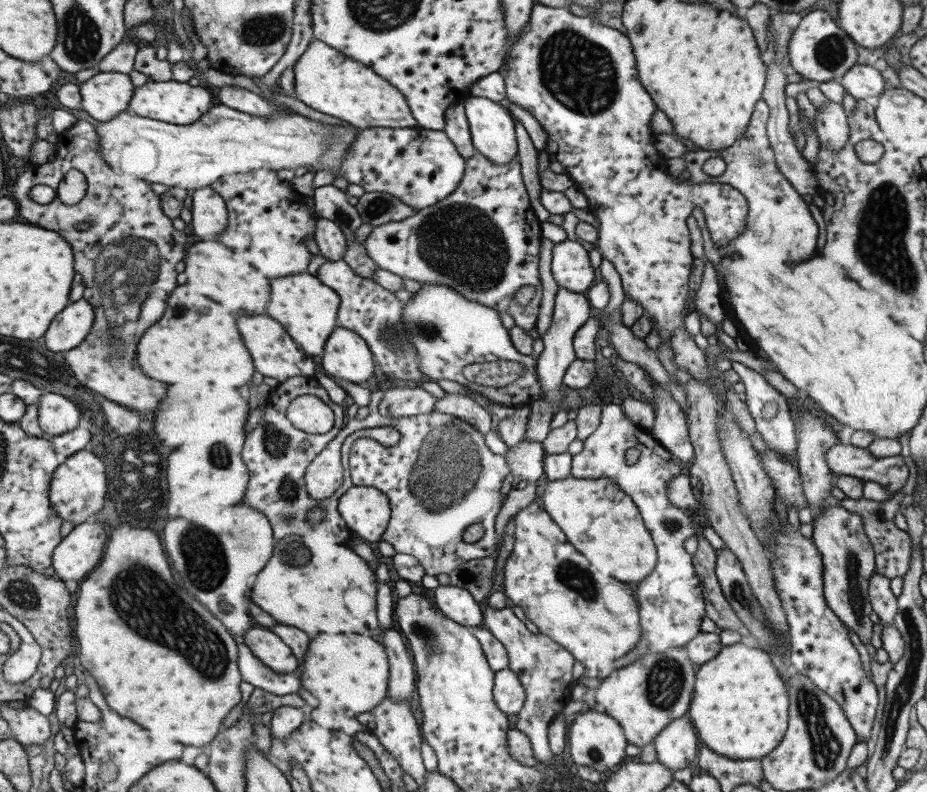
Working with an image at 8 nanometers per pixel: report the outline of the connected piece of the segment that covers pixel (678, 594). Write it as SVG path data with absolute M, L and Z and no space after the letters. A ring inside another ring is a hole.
M606 404L600 407L600 421L595 432L583 440L583 450L579 454L571 455L571 477L585 478L585 480L609 478L609 480L617 483L617 486L631 498L656 548L656 564L653 572L649 576L645 576L643 582L637 583L632 591L638 608L640 639L637 645L623 655L623 660L617 660L619 662L617 666L630 663L649 651L659 652L686 645L700 632L699 623L703 616L706 616L701 587L692 566L692 554L683 549L683 542L689 536L696 534L695 520L687 512L671 506L667 496L665 496L668 481L683 474L684 470L684 466L675 460L669 452L661 448L648 429L627 420L621 407L617 404ZM629 448L635 448L639 451L637 462L631 464L631 466L627 466L624 462L624 452Z

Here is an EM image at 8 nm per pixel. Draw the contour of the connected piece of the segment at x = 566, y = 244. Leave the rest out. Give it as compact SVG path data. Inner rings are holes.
M565 239L553 245L550 271L558 287L581 293L592 286L593 270L588 250L578 241Z

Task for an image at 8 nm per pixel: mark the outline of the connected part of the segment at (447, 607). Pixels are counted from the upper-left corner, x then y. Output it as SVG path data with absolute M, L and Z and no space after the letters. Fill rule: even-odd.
M438 585L433 589L433 600L443 616L464 627L477 627L482 624L482 613L478 602L458 586Z

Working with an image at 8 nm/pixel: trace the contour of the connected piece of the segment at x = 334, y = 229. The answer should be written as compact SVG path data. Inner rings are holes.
M318 217L316 222L315 241L319 252L329 261L343 260L348 251L348 240L339 225L328 218Z

